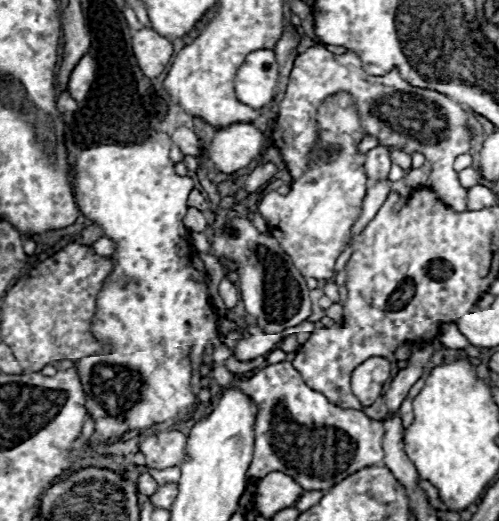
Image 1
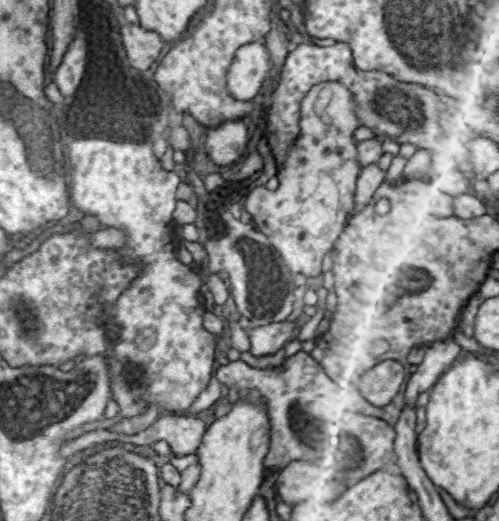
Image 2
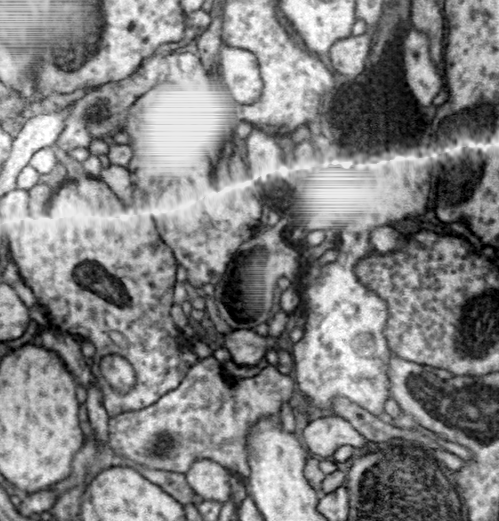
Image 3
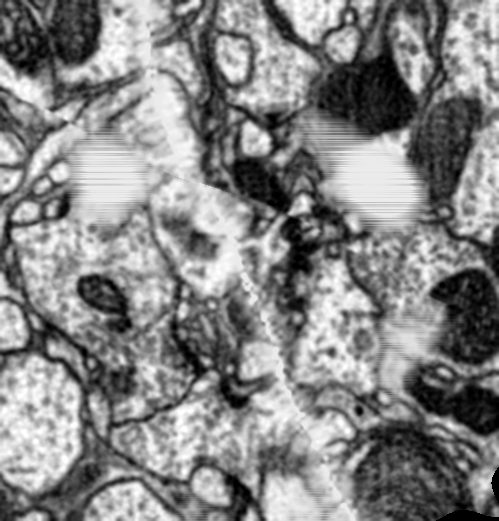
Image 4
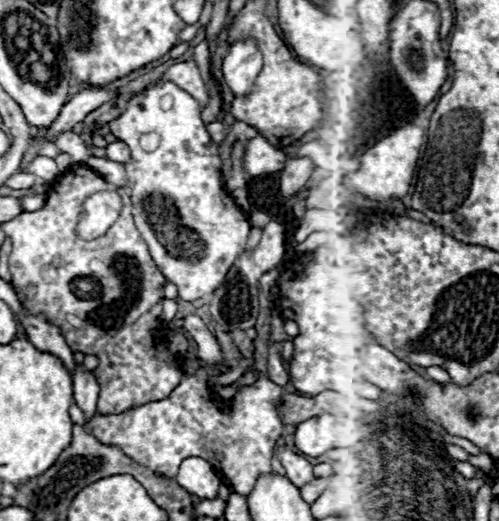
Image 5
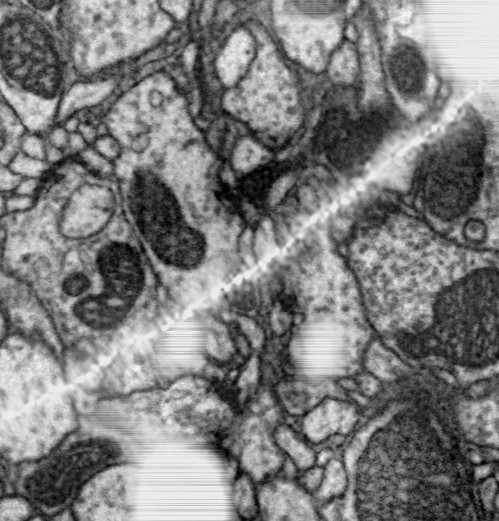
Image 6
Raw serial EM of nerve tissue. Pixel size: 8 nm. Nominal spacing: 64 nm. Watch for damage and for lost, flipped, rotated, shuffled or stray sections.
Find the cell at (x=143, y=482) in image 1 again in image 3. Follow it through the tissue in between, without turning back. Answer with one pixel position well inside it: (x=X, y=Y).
(x=334, y=481)

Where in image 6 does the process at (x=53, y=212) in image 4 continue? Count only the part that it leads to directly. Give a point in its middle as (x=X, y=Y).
(x=15, y=204)

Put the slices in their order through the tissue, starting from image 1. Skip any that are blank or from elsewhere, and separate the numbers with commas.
1, 2, 3, 4, 5, 6

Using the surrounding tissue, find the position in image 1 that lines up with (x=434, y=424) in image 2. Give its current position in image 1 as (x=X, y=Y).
(x=421, y=419)

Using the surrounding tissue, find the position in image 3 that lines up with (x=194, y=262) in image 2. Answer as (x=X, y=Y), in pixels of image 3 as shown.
(x=315, y=268)

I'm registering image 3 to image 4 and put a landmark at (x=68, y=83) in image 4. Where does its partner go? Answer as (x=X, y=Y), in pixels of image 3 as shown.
(x=66, y=80)

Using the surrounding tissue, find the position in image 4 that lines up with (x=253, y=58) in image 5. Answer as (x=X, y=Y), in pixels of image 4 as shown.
(x=241, y=39)

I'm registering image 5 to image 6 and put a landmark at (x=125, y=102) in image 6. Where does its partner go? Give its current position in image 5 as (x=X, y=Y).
(x=132, y=104)

